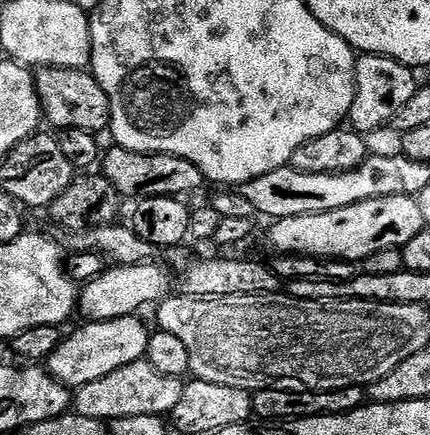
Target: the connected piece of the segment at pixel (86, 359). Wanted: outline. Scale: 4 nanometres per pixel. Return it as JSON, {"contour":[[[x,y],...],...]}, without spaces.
{"contour":[[[126,315],[104,323],[84,322],[71,336],[60,338],[57,349],[45,361],[46,370],[59,383],[72,389],[89,385],[93,381],[101,381],[101,377],[109,377],[109,373],[121,369],[125,365],[133,365],[133,361],[144,358],[147,354],[151,331],[142,323],[139,315]]]}

